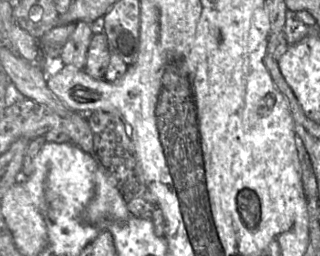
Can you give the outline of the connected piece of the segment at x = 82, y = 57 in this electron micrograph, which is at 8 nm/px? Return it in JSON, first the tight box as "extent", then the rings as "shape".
{"extent":[58,22,94,69],"shape":[[[76,22],[76,28],[63,46],[58,63],[84,69],[87,61],[88,48],[94,34],[94,25],[87,22]]]}

